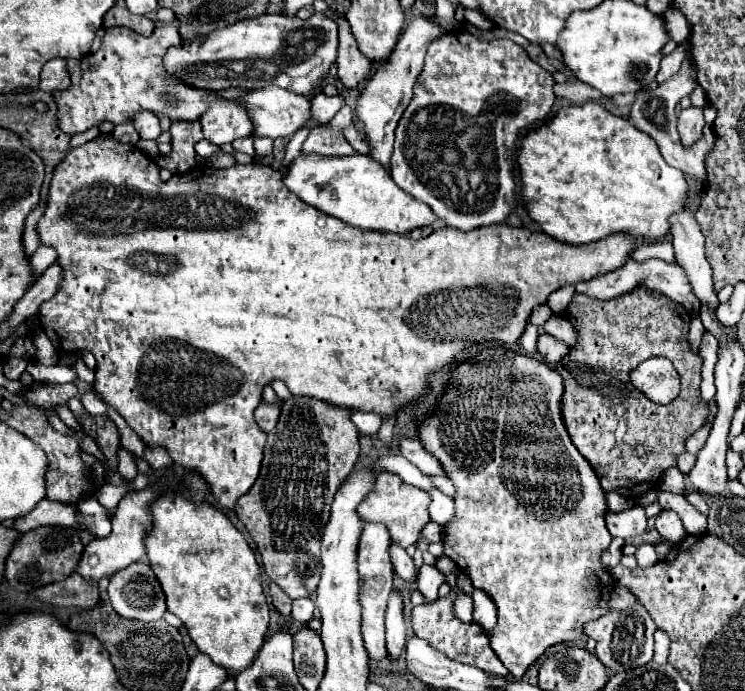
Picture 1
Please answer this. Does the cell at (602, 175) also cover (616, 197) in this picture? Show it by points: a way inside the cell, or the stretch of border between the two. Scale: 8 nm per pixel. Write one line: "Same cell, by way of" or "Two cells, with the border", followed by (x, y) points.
Same cell, by way of (609, 187)

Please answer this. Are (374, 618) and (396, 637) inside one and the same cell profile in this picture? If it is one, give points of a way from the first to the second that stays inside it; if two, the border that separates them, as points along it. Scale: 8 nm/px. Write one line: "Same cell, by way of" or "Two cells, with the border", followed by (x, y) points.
Two cells, with the border (389, 659), (389, 653), (386, 649), (385, 638), (385, 612), (387, 609), (387, 602), (390, 593), (393, 589)

